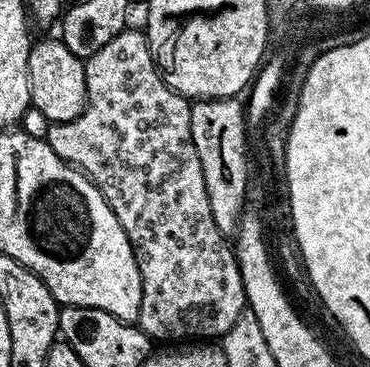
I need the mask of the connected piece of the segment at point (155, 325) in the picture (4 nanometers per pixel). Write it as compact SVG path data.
M127 29L122 31L104 49L92 53L86 64L86 108L72 121L52 123L46 134L45 141L65 163L77 167L83 175L89 177L100 189L104 201L116 213L116 221L120 221L120 229L128 237L128 241L134 247L136 265L140 269L142 278L142 308L138 314L136 323L142 332L149 335L151 340L158 339L194 339L190 341L218 341L221 340L236 325L236 321L247 310L246 290L242 284L242 274L238 268L238 256L234 254L234 248L228 242L227 236L216 229L216 221L212 221L212 205L208 205L208 189L204 189L204 169L200 169L200 157L196 157L196 145L192 145L192 121L190 120L191 100L174 91L162 80L162 74L158 72L158 65L154 61L154 55L150 51L150 44L141 30Z

